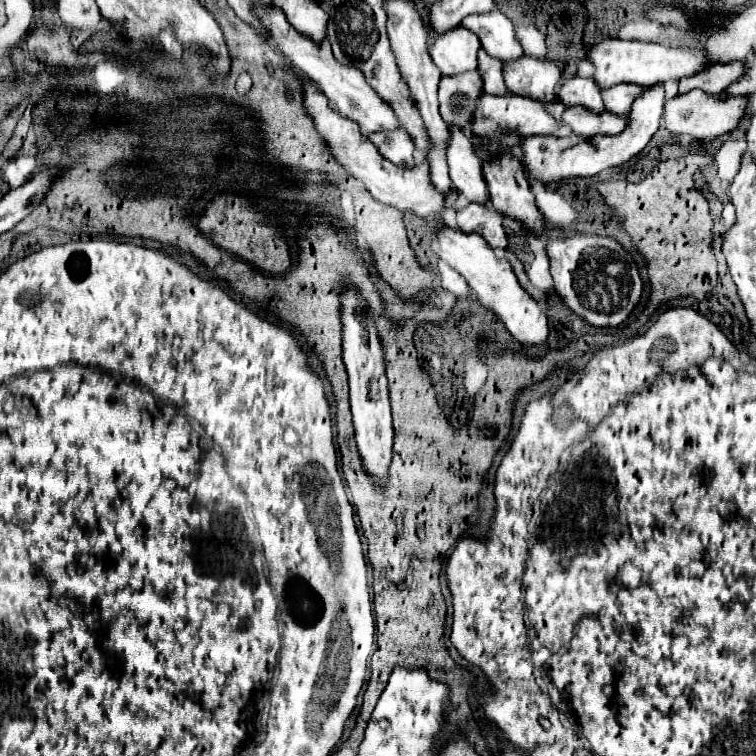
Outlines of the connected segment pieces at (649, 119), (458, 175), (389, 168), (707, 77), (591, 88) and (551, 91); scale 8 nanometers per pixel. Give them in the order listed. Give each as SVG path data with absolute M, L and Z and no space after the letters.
M654 84L646 88L630 106L626 116L626 128L614 136L600 136L600 138L580 138L580 136L566 136L566 138L550 138L550 136L530 136L522 140L522 156L520 160L526 164L528 172L542 182L554 182L572 176L594 176L606 168L622 166L630 158L634 158L658 130L658 120L664 108L664 84Z
M450 126L450 140L446 148L446 164L452 184L470 200L486 204L488 188L480 176L480 158L472 148L472 138L458 126Z
M304 80L304 106L308 110L308 114L312 114L314 122L316 122L316 130L320 132L320 136L324 138L324 142L330 146L334 158L360 182L364 182L364 186L370 190L372 198L380 204L388 204L394 206L398 210L412 210L418 216L438 216L444 210L444 200L446 194L436 192L432 180L430 180L430 164L422 154L416 154L416 164L414 168L402 168L402 166L392 166L388 160L380 158L380 154L376 154L376 148L370 144L370 140L366 140L356 122L342 118L328 102L328 98L324 98L322 92L316 90L316 86L312 86L310 82Z
M712 62L702 72L694 74L690 78L678 80L678 94L686 94L694 88L704 90L706 94L718 94L720 90L730 86L742 72L744 72L744 64L740 64L740 62L732 62L732 64Z
M570 78L566 80L558 90L558 102L564 108L570 106L584 106L590 112L600 114L604 110L604 104L600 102L600 88L592 78Z
M522 56L518 60L502 62L504 82L510 94L532 96L544 104L556 102L556 90L560 84L560 70L548 60Z

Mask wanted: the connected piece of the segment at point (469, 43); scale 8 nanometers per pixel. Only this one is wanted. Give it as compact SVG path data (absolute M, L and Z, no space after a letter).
M452 28L436 38L428 48L436 68L444 76L452 76L466 70L476 70L476 52L480 50L478 38L464 28Z

